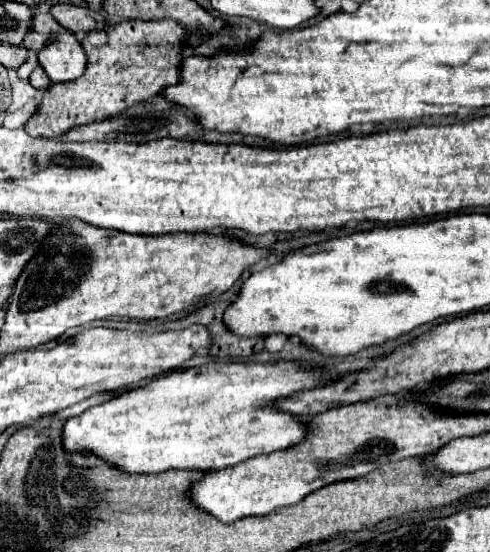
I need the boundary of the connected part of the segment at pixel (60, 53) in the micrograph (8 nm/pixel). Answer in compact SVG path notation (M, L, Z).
M61 29L55 33L53 43L39 51L39 63L51 83L67 83L83 75L87 57L77 37L71 31Z

